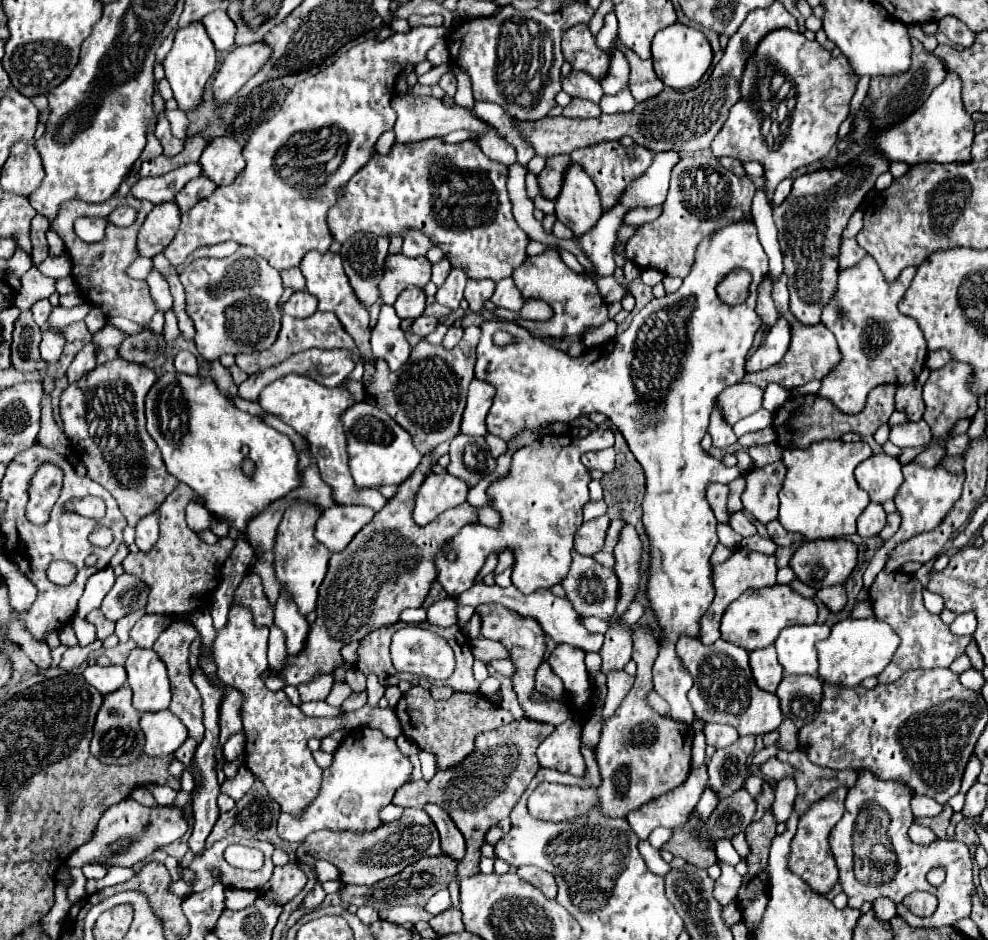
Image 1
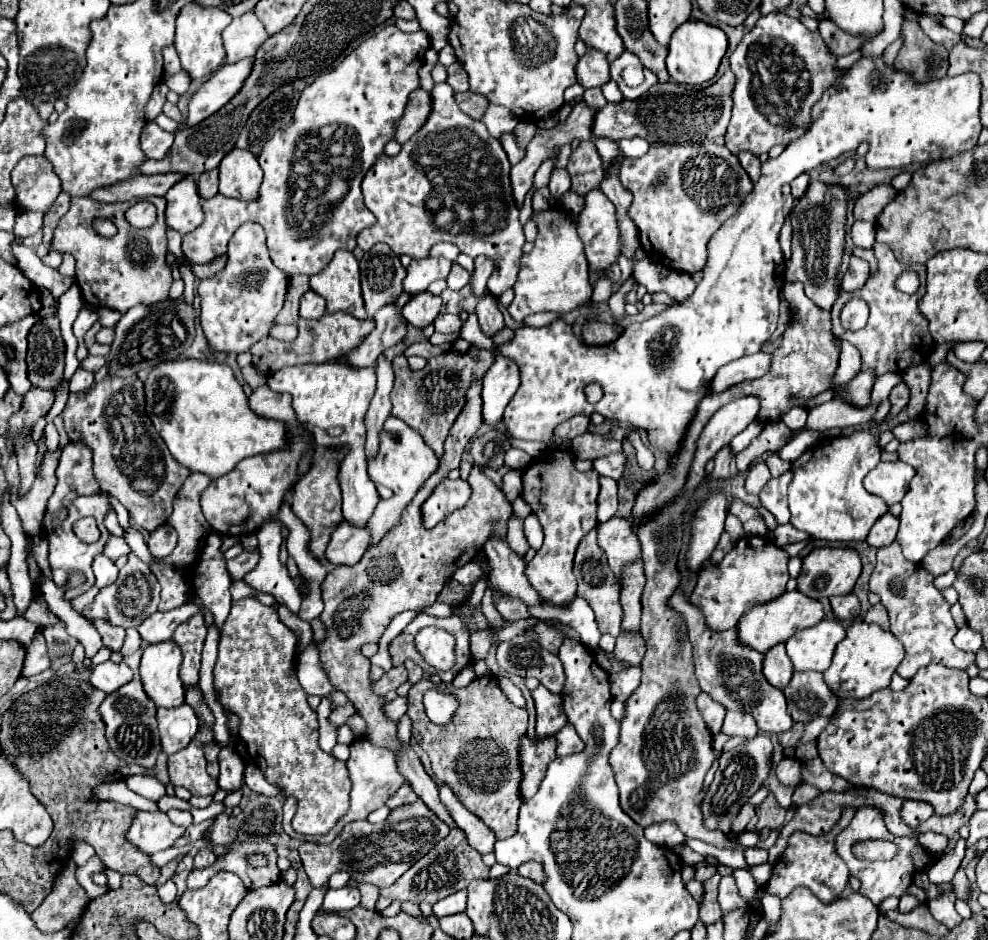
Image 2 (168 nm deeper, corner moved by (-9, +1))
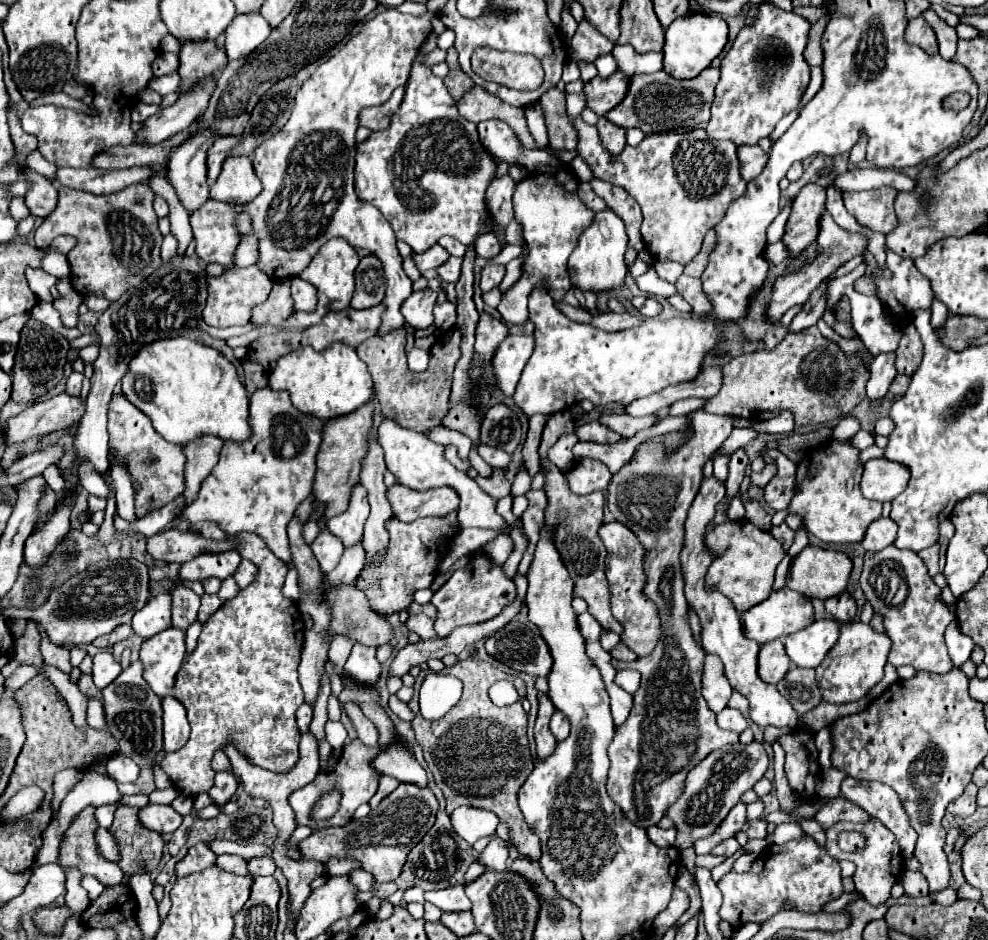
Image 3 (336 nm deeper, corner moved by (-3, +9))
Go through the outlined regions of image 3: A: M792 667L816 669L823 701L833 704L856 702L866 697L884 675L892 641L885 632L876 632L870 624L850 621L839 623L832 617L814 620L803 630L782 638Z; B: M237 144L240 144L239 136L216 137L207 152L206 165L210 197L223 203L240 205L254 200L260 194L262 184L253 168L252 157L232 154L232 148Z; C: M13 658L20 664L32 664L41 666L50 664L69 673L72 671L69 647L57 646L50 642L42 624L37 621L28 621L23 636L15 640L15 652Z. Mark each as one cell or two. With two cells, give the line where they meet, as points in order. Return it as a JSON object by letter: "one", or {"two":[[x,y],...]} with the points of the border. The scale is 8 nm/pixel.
{"A":{"two":[[840,623],[837,641],[825,654],[817,668]]},"B":{"two":[[231,154],[222,162],[218,176],[210,187]]},"C":{"two":[[34,621],[33,623],[39,635],[38,647],[44,662]]}}

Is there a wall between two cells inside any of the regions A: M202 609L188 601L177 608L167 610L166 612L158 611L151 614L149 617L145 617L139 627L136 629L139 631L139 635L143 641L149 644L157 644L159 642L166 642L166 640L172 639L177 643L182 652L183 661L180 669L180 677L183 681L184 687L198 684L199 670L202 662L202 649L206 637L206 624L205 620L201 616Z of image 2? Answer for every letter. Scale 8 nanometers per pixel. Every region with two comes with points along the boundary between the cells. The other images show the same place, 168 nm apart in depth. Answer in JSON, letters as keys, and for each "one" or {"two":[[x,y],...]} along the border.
{"A":{"two":[[200,615],[194,615],[183,621],[172,633],[172,638]]}}

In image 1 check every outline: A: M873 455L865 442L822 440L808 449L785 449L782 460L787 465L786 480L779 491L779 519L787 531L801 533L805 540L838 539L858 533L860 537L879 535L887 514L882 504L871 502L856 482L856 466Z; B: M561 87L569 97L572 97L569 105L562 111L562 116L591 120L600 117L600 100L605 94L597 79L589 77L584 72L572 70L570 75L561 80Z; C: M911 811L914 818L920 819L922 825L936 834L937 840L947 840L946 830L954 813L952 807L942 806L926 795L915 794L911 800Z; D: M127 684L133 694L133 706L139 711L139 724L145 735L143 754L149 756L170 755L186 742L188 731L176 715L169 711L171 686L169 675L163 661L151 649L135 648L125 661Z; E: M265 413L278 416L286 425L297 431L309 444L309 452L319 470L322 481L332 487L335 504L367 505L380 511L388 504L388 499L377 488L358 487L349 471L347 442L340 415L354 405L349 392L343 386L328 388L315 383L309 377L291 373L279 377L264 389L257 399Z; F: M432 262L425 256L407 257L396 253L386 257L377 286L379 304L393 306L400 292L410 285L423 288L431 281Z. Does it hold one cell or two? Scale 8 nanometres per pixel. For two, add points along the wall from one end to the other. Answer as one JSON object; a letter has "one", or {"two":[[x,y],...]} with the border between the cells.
{"A":{"two":[[871,502],[857,517],[857,532]]},"B":{"two":[[572,98],[586,99],[598,104]]},"C":{"two":[[944,806],[939,813],[919,818]]},"D":{"two":[[168,710],[144,711],[140,714]]},"E":"one","F":"one"}

